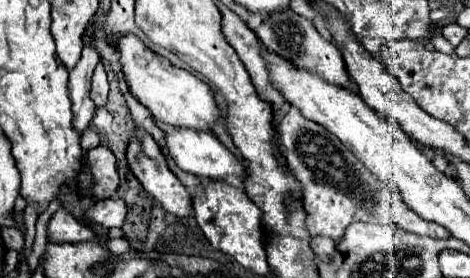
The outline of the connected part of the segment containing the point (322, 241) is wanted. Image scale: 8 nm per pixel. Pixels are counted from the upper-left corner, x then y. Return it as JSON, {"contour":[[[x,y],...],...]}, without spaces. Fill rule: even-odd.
{"contour":[[[316,236],[312,242],[310,242],[310,248],[314,248],[316,252],[316,258],[318,260],[330,260],[332,258],[332,252],[334,252],[334,242],[330,238],[320,238]]]}

